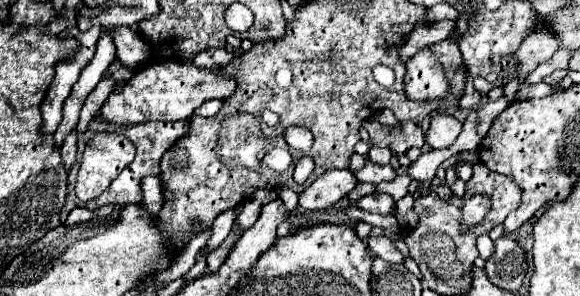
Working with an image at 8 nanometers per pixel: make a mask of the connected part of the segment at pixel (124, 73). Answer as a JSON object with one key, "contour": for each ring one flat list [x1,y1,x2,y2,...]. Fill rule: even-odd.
{"contour":[[115,60,115,62,109,66,109,72,113,72,113,76,117,78,117,82,129,80,129,78,133,76,133,72,131,72,127,66,123,66,119,60]]}

